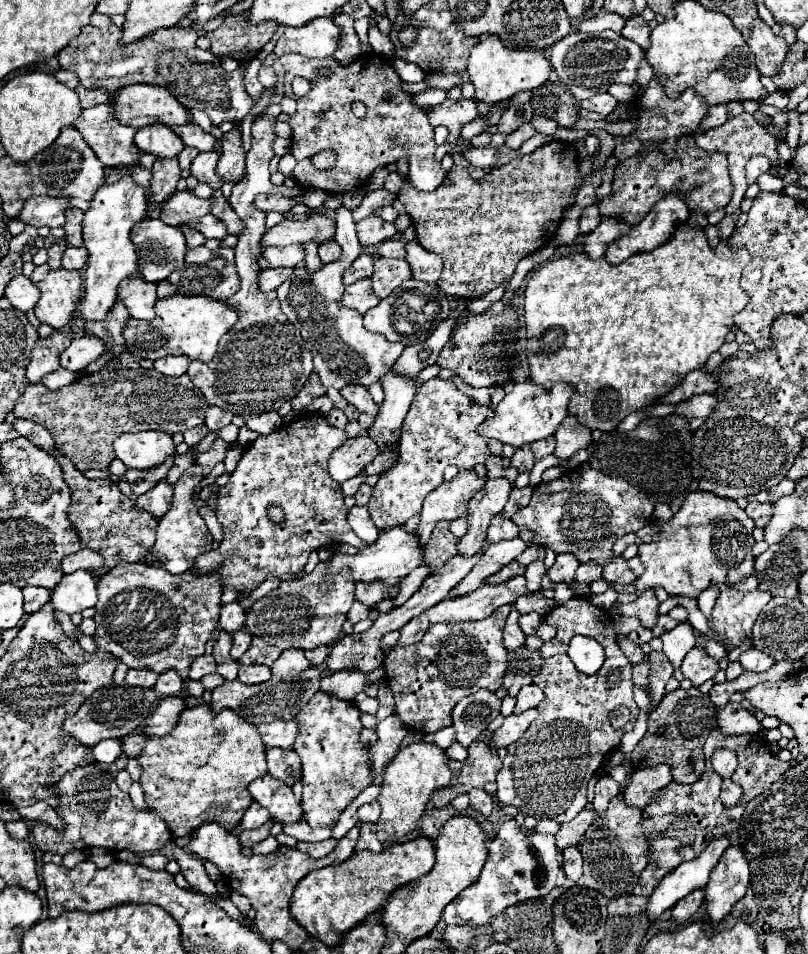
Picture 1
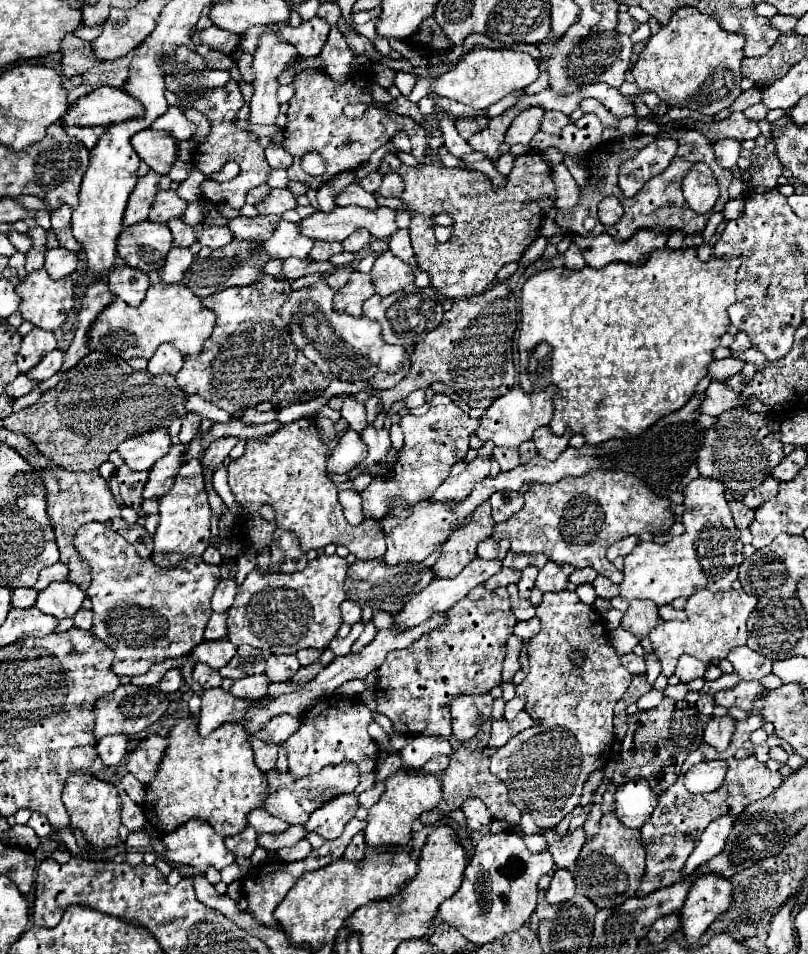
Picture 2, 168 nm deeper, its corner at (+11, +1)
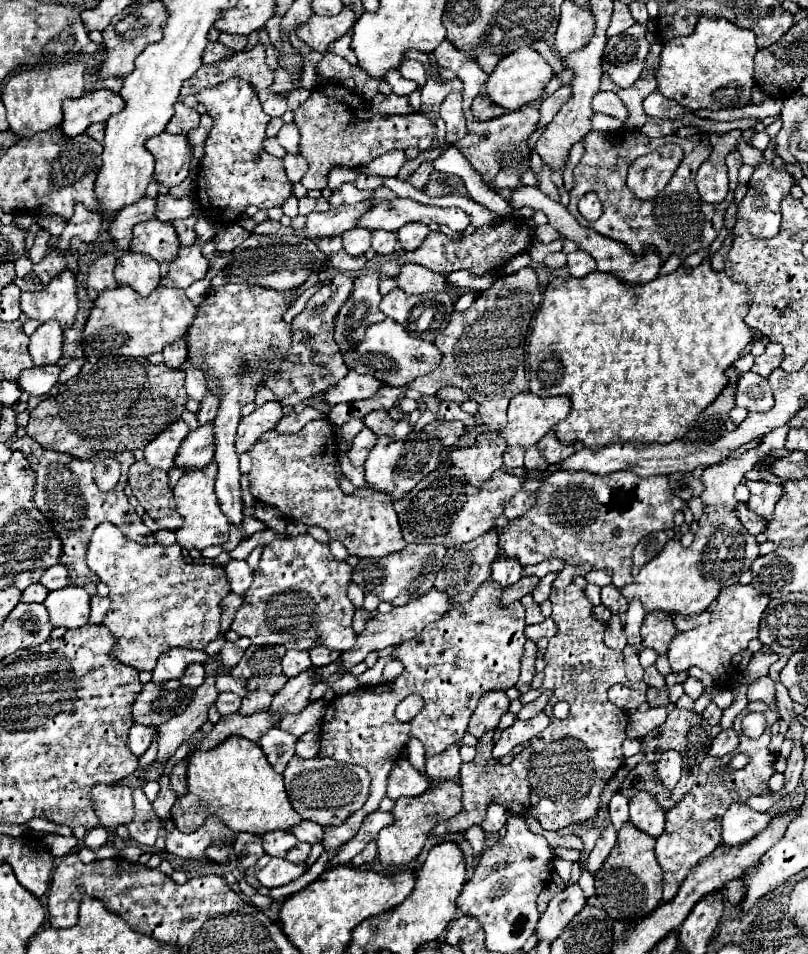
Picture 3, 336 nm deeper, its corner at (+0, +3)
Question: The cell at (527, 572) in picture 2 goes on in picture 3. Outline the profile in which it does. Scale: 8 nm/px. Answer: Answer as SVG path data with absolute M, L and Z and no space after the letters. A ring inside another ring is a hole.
M548 573L546 577L540 579L540 583L536 585L536 589L532 591L532 597L536 603L544 603L548 597L550 597L550 591L552 591L552 581L556 579L556 573Z

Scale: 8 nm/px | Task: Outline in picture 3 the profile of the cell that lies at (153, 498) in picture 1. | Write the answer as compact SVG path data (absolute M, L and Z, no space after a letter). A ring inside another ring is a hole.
M214 423L200 425L196 431L190 431L182 441L182 447L176 457L176 465L184 465L186 471L202 469L214 457Z

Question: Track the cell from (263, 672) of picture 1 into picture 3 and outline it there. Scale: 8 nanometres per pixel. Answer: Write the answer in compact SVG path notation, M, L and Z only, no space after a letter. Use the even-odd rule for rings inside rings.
M250 691L244 699L242 699L242 707L238 713L242 715L254 715L254 713L260 713L264 709L268 709L272 701L272 695L268 691Z

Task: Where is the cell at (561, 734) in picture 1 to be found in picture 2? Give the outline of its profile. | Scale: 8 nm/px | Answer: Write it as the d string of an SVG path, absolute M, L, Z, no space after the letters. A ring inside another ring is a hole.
M545 593L537 607L537 617L541 621L541 631L529 641L527 675L523 683L517 685L517 693L525 693L525 711L535 721L533 727L521 731L491 755L491 773L507 785L511 803L521 813L529 813L537 827L557 827L559 821L579 805L581 789L589 773L603 769L611 759L611 747L615 741L613 709L627 691L631 673L621 665L619 655L609 645L609 635L599 613L593 611L591 605L585 605L575 593ZM571 651L585 653L585 663L581 667L571 663Z

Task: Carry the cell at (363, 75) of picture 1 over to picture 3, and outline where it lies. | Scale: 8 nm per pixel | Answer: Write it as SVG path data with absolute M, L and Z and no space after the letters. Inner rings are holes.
M324 85L312 91L312 95L294 111L294 125L300 131L300 155L306 157L310 169L300 181L306 189L324 189L328 171L336 165L362 167L372 159L394 151L416 147L428 151L434 145L434 125L424 113L410 115L380 115L372 113L353 91L342 85Z

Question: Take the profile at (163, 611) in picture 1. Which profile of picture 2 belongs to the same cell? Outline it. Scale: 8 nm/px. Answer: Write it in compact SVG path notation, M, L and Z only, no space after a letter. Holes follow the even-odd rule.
M91 521L83 525L75 535L75 547L83 561L91 565L93 581L87 589L87 597L93 601L93 627L91 633L115 651L113 671L117 675L141 675L155 663L167 659L181 659L191 653L203 641L203 631L211 617L211 595L219 583L219 567L205 563L201 557L183 559L175 569L161 569L151 559L143 559L135 549L105 523Z

